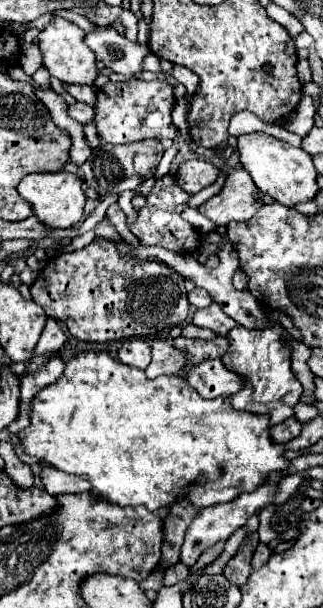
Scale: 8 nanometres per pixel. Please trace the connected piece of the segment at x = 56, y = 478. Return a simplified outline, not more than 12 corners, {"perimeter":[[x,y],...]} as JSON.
{"perimeter":[[53,467],[43,469],[51,495],[93,493],[91,485]]}

